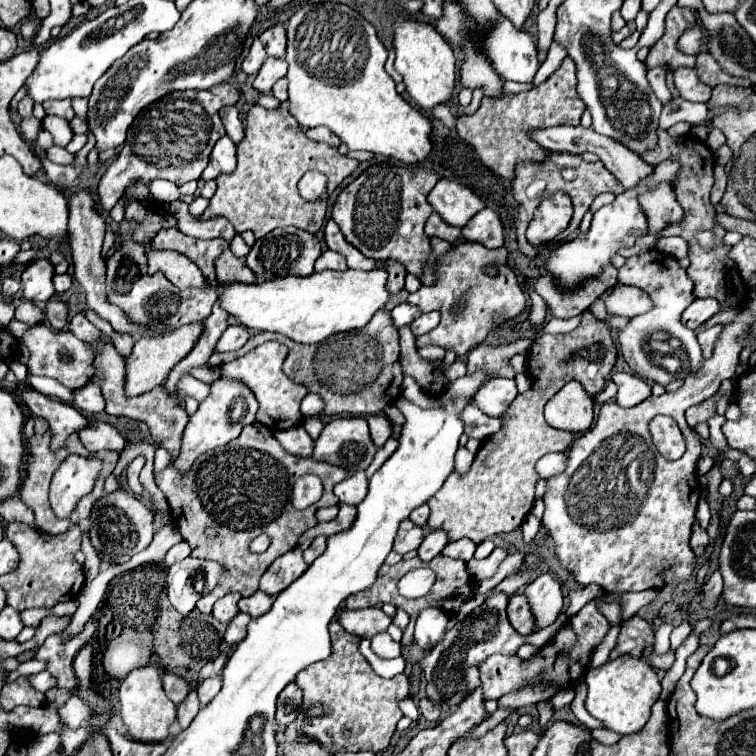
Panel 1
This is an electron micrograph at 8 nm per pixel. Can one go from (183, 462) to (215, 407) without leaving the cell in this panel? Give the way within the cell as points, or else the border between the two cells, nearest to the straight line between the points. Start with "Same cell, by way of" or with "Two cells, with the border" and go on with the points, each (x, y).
Same cell, by way of (197, 433)

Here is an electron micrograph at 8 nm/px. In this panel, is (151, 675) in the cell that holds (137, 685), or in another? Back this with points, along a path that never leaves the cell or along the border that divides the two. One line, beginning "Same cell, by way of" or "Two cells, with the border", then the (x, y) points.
Same cell, by way of (144, 678)

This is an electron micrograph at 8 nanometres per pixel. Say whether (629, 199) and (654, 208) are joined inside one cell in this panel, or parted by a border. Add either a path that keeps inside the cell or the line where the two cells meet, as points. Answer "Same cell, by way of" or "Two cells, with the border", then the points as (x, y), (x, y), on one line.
Two cells, with the border (643, 236), (649, 232), (649, 226), (647, 215), (645, 215), (645, 211), (643, 211), (639, 201), (640, 196), (656, 189), (662, 184), (672, 186)

